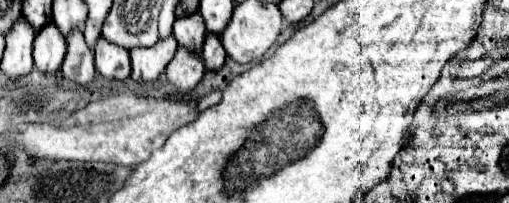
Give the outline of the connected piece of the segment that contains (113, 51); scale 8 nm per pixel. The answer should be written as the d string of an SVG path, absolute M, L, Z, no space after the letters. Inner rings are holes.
M99 38L95 48L95 70L107 80L127 80L131 74L129 52Z

